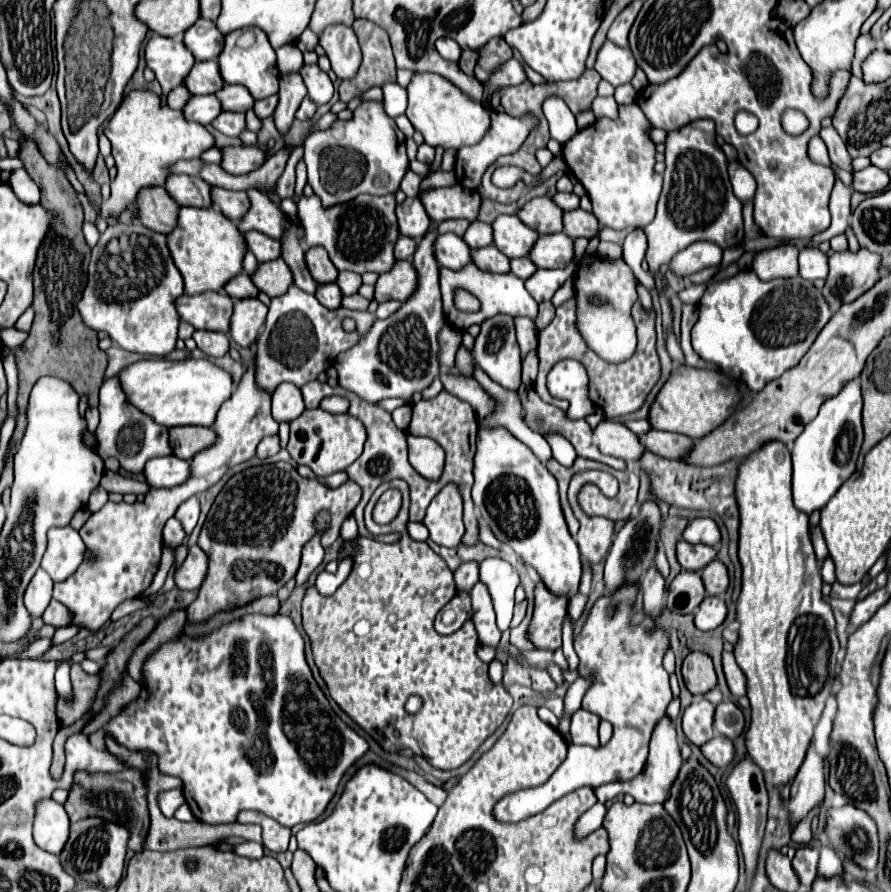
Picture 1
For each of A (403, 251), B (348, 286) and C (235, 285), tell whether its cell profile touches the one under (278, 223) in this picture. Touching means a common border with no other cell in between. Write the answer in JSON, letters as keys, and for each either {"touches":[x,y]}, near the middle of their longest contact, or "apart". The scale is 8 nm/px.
{"A":"apart","B":"apart","C":"apart"}

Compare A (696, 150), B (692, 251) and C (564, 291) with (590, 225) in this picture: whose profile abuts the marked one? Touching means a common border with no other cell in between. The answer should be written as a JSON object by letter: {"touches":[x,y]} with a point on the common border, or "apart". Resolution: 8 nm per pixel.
{"A":"apart","B":"apart","C":"apart"}

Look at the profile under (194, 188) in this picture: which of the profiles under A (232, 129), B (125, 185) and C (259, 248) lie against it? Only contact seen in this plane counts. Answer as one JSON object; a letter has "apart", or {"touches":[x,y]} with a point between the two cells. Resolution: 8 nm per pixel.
{"A":"apart","B":{"touches":[166,179]},"C":"apart"}

